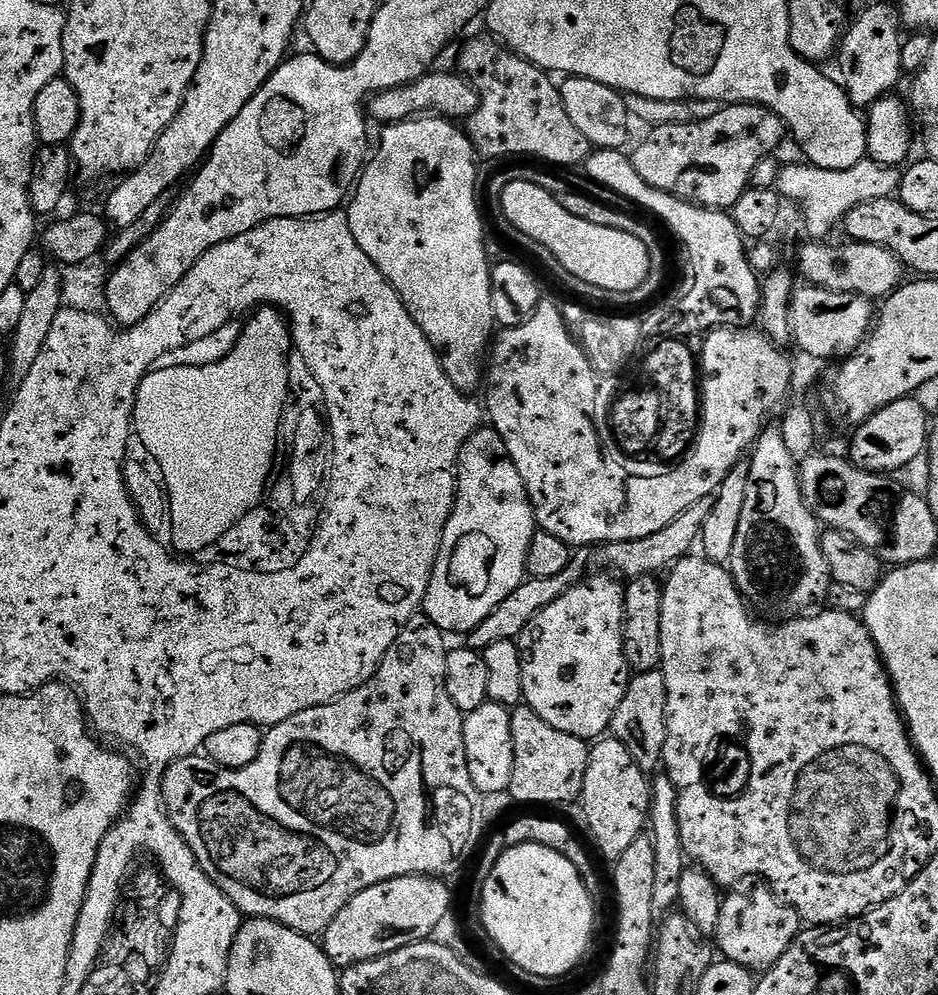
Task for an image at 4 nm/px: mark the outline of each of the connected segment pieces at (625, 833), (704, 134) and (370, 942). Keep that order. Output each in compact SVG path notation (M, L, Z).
M614 738L597 739L588 749L582 805L588 832L608 862L616 861L630 847L630 842L645 831L651 802L649 777L640 769L638 762L634 762L630 750Z
M729 104L721 107L718 114L714 114L710 118L700 121L698 124L671 124L670 126L662 126L661 128L651 129L647 133L649 136L637 146L636 152L631 153L632 164L638 170L638 174L642 174L642 178L646 182L650 182L650 186L654 186L663 192L674 194L680 200L689 200L692 204L699 204L702 208L714 208L717 210L731 210L738 202L738 198L743 192L748 191L752 183L752 175L754 174L754 166L758 166L758 162L762 162L762 158L773 155L780 144L780 139L786 136L786 125L782 123L773 112L769 112L767 108L761 108L759 104Z
M403 876L355 895L322 934L324 952L337 969L343 970L429 939L434 927L451 911L452 898L445 884L437 877Z

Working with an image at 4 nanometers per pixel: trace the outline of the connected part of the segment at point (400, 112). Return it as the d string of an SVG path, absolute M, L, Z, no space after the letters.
M432 70L426 76L419 76L413 84L403 84L385 92L377 92L367 105L367 115L373 121L376 119L380 126L411 120L421 114L439 114L453 122L467 121L469 116L476 113L480 105L480 94L476 91L476 87L463 75L443 76L436 71Z

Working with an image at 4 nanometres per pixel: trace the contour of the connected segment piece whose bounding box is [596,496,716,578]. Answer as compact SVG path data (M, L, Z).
M715 496L702 498L702 502L694 502L694 506L690 506L690 510L686 510L686 514L678 514L678 518L674 518L674 522L670 522L670 526L658 530L658 534L650 534L647 538L634 538L630 542L605 544L597 551L600 553L597 554L596 560L608 568L613 568L613 570L608 569L613 573L621 572L621 574L616 574L624 578L656 576L660 574L660 571L663 573L665 570L671 569L672 565L678 561L683 560L699 545L702 526L706 526L706 518L710 518L710 512L714 510L715 502Z

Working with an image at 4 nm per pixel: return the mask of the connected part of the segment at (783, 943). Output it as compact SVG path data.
M767 887L752 892L729 893L722 901L713 936L720 954L756 974L762 974L778 962L802 931L802 921L792 907L780 901Z

